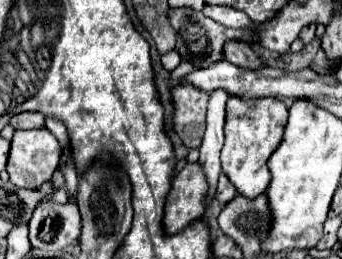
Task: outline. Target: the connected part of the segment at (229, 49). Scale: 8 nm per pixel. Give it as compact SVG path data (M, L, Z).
M229 40L223 44L223 58L229 60L235 66L241 68L259 68L263 66L263 62L255 56L255 52L249 48L247 42L237 42L237 40Z

